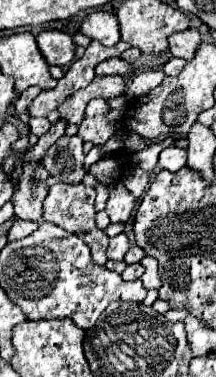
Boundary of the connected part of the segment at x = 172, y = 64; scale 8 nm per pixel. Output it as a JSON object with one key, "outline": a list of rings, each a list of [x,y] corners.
{"outline":[[[171,58],[171,60],[165,64],[163,72],[165,72],[167,76],[179,76],[185,64],[187,64],[187,62],[185,62],[185,60],[181,60],[181,58]]]}

